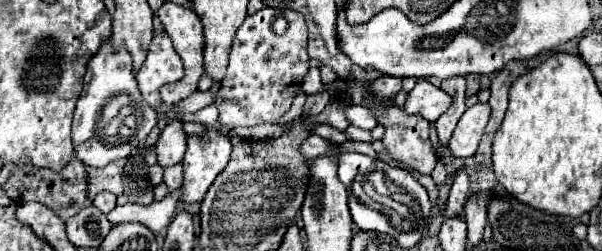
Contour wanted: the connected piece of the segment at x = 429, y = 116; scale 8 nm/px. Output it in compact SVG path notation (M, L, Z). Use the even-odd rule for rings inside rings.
M418 80L416 86L408 92L404 110L408 114L422 116L428 122L436 122L440 118L440 114L446 112L450 102L452 102L452 98L448 94L444 94L440 88L436 88L428 80Z

